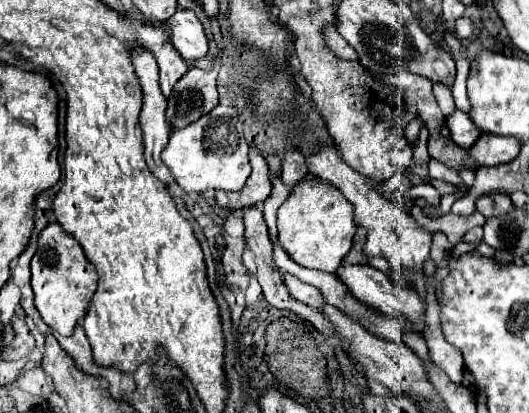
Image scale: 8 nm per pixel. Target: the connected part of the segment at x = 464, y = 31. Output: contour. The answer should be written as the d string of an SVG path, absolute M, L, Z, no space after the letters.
M460 17L456 21L456 35L460 39L468 39L472 35L472 21L468 17Z

